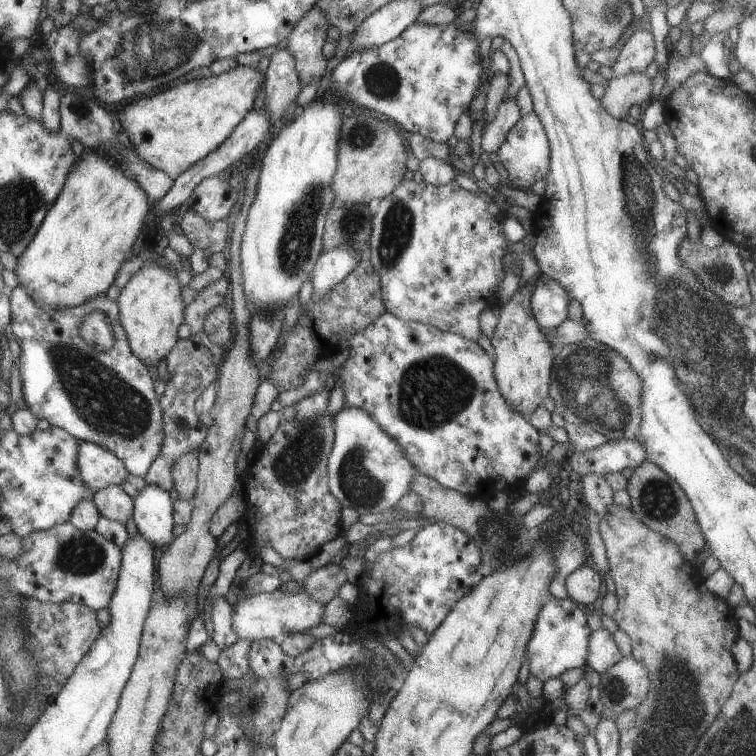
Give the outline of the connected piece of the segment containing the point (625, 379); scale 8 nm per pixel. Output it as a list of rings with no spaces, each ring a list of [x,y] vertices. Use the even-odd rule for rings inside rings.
[[[587,336],[581,342],[561,347],[561,351],[552,358],[549,374],[549,398],[553,399],[554,412],[558,413],[565,424],[580,425],[602,434],[606,440],[633,440],[640,423],[640,396],[642,384],[637,373],[617,351],[611,350],[599,341]]]

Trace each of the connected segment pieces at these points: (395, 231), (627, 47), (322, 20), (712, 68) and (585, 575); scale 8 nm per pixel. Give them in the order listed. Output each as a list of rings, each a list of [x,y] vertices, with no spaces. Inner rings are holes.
[[[413,179],[402,180],[387,196],[379,199],[376,211],[372,216],[372,231],[367,242],[367,250],[369,251],[372,267],[377,271],[380,278],[381,296],[388,313],[394,314],[397,318],[413,321],[416,323],[426,324],[446,333],[459,335],[470,341],[476,341],[481,334],[479,331],[479,323],[476,322],[480,312],[484,308],[496,306],[497,298],[495,291],[498,284],[504,277],[504,267],[501,263],[501,256],[511,250],[511,245],[505,240],[503,235],[503,221],[506,218],[506,213],[499,209],[500,202],[493,202],[491,196],[480,195],[479,193],[466,191],[459,187],[455,181],[448,182],[446,185],[433,186],[425,181],[419,183]]]
[[[639,28],[624,42],[617,61],[611,68],[612,74],[618,77],[639,71],[645,72],[653,58],[653,35],[651,31]]]
[[[315,5],[311,7],[295,26],[290,30],[287,36],[286,52],[293,55],[296,73],[300,83],[309,84],[311,80],[319,80],[324,75],[325,63],[327,58],[322,55],[324,42],[327,40],[326,32],[330,24],[326,16]]]
[[[719,31],[705,42],[699,51],[699,58],[705,63],[706,73],[718,79],[728,80],[731,76],[727,61],[729,59],[726,48],[723,47],[723,37],[728,36],[727,31]]]
[[[583,563],[564,580],[564,587],[569,599],[575,604],[591,604],[599,596],[600,576]]]

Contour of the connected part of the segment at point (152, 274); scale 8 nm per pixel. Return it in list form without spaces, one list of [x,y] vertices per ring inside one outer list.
[[[147,261],[119,291],[116,298],[119,321],[131,352],[145,366],[156,366],[160,360],[164,360],[179,340],[177,329],[184,320],[184,307],[179,290],[181,286],[176,274],[172,275],[165,267]]]

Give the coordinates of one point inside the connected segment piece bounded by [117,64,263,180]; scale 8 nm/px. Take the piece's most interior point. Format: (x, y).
(172, 130)

